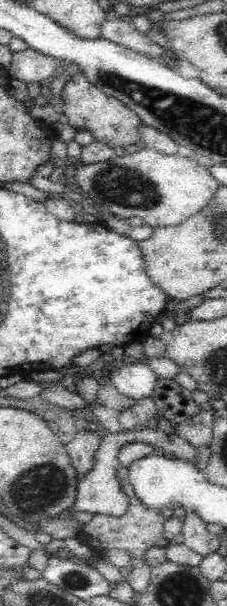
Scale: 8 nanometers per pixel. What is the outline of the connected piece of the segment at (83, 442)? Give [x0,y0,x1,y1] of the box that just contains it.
[66,432,102,481]

